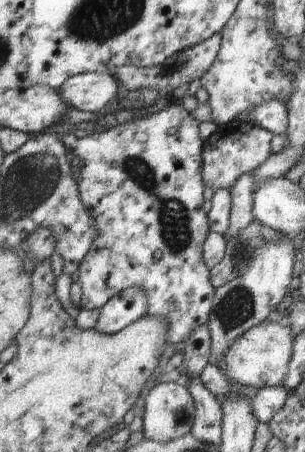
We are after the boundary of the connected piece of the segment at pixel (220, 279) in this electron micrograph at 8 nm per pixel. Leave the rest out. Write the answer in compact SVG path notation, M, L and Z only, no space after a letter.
M254 218L248 227L226 238L223 260L210 269L210 283L215 289L246 273L256 251L264 244L261 228L262 222Z

